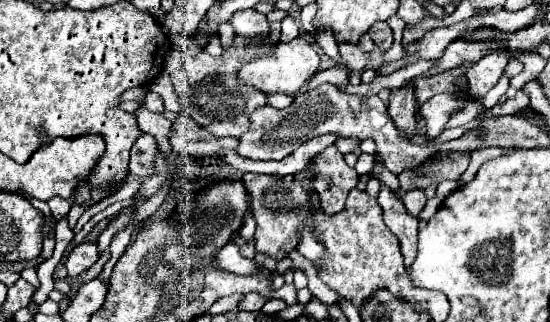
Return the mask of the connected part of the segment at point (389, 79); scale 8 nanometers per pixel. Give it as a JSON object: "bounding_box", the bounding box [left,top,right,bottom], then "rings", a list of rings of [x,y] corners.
{"bounding_box":[341,59,438,97],"rings":[[[419,59],[416,63],[410,64],[390,75],[377,75],[374,81],[370,84],[361,83],[360,85],[348,85],[346,88],[341,88],[346,93],[370,97],[377,95],[383,89],[398,89],[402,85],[407,84],[414,77],[420,76],[427,70],[437,64],[438,60]]]}

